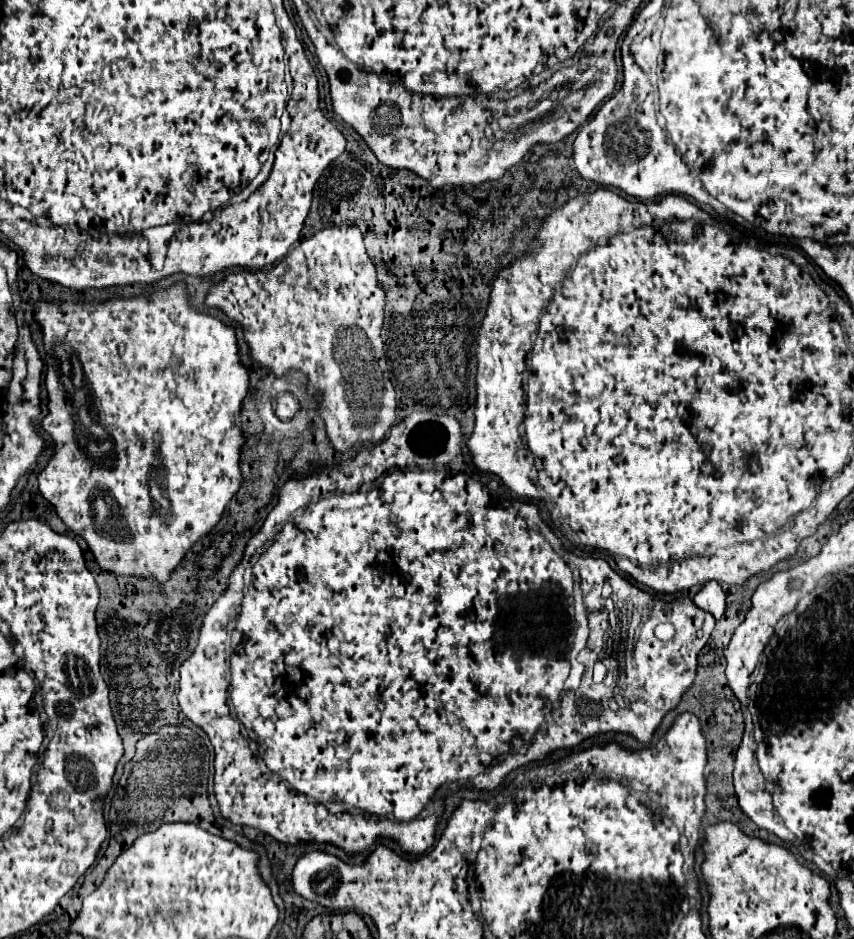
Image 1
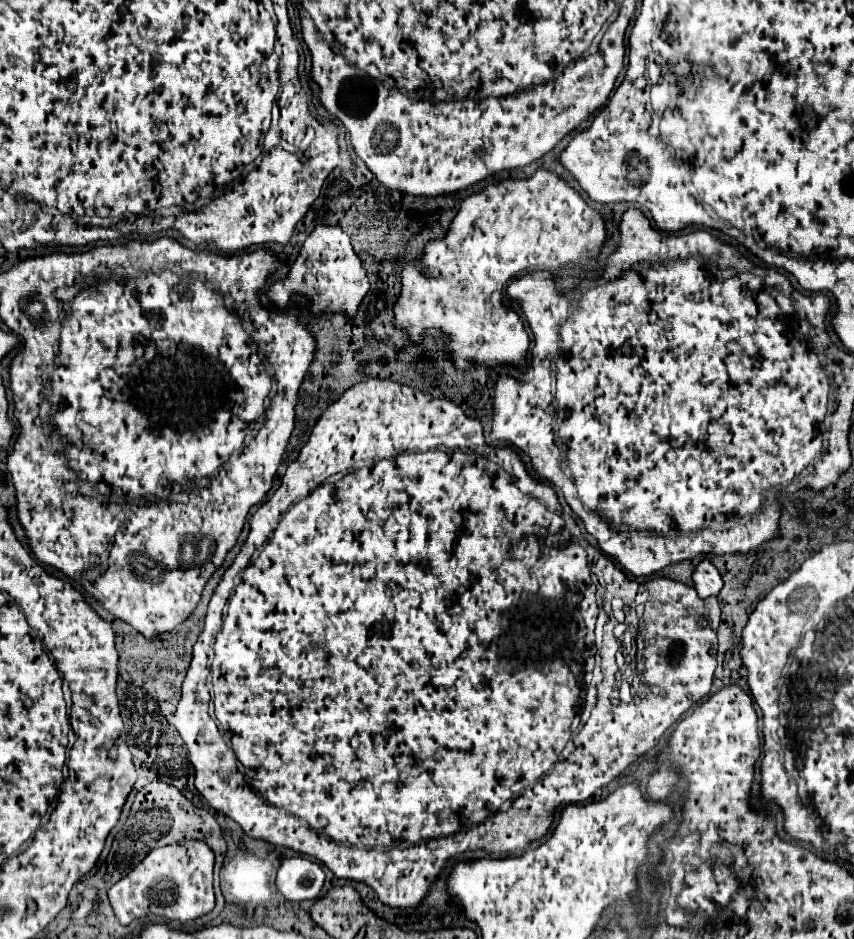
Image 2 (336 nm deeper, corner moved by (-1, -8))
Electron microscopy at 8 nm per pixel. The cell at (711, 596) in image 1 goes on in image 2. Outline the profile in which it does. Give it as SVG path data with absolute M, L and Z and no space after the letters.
M701 560L695 566L693 572L693 582L695 582L695 590L701 598L709 598L709 596L717 596L719 590L723 588L723 580L719 570L709 562L709 560Z

